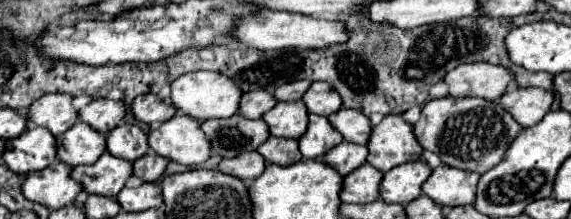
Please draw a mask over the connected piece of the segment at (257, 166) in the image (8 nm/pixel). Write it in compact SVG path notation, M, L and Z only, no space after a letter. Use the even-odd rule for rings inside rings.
M246 151L246 153L240 153L236 157L222 159L218 165L218 169L222 173L236 175L236 177L244 179L246 183L256 179L264 171L264 167L266 167L266 161L258 151Z

